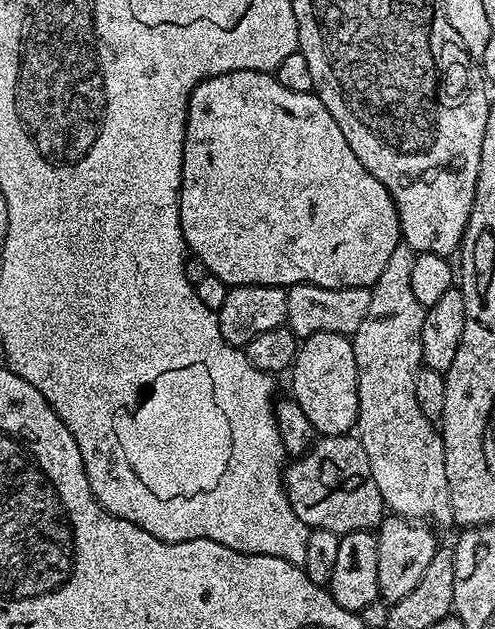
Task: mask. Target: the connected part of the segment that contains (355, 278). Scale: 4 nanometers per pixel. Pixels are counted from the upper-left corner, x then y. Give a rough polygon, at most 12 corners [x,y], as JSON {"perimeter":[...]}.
{"perimeter":[[316,93],[189,97],[179,216],[226,286],[372,287],[393,197]]}

